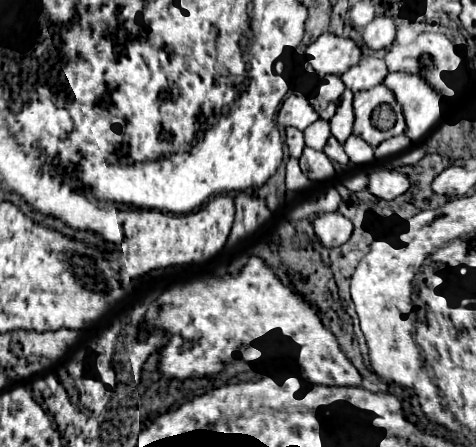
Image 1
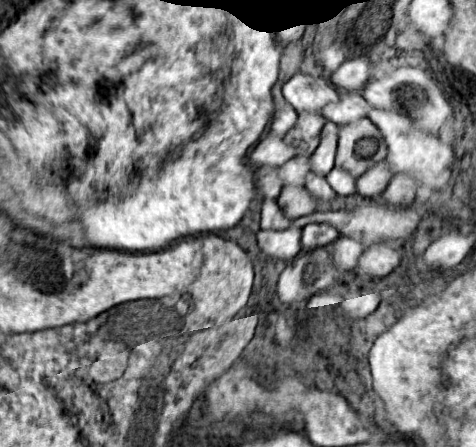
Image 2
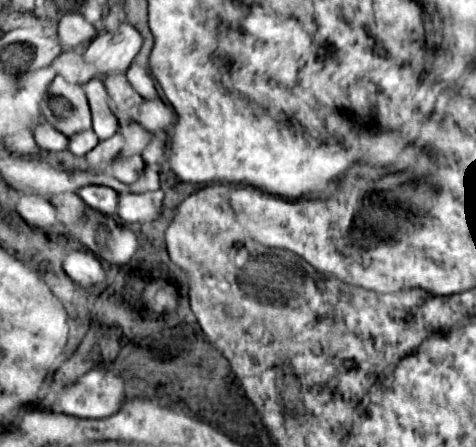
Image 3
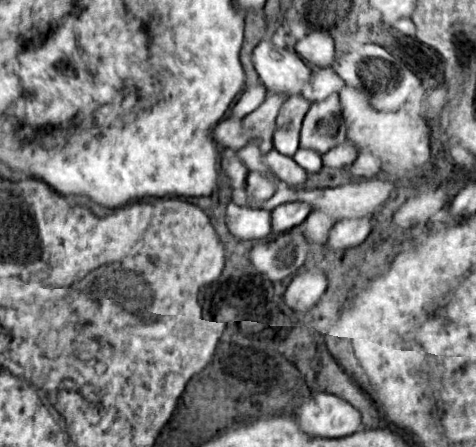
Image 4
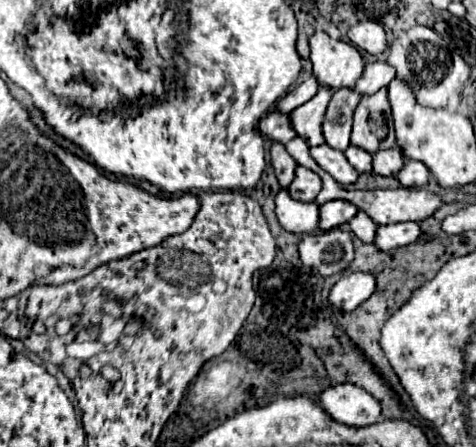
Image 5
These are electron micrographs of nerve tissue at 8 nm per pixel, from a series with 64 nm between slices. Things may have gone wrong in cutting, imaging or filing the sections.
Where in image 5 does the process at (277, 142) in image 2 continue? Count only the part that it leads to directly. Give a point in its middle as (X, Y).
(278, 125)

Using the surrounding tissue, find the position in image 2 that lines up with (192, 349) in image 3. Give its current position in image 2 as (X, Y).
(244, 377)

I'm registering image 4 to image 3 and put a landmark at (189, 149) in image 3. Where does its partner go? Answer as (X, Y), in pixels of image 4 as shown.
(202, 165)

